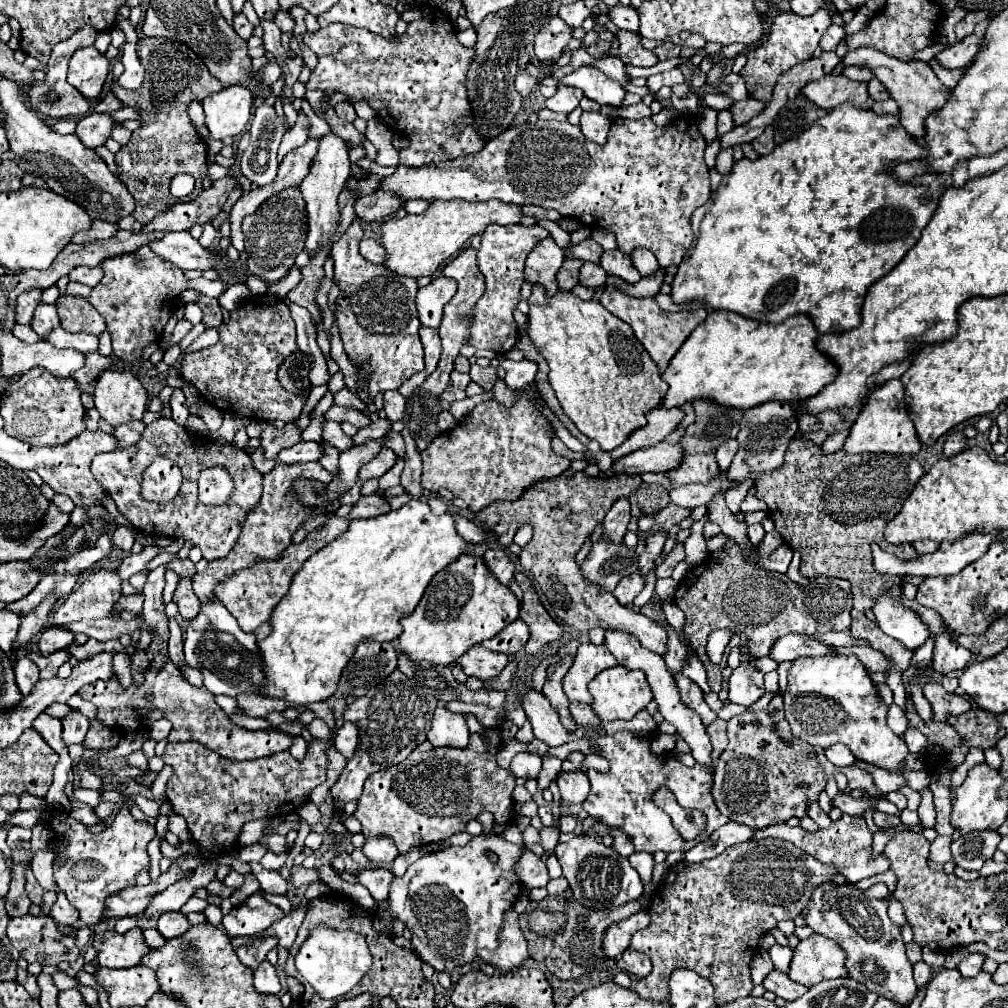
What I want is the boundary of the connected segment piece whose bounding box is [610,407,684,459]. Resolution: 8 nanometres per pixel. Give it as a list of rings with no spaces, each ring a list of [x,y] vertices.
[[[656,407],[652,411],[646,413],[648,423],[636,431],[632,431],[632,435],[628,435],[628,439],[616,447],[614,451],[610,451],[612,459],[620,459],[620,455],[628,455],[636,449],[660,443],[668,433],[672,433],[676,429],[676,425],[682,421],[684,413],[680,409],[664,409],[664,407]]]

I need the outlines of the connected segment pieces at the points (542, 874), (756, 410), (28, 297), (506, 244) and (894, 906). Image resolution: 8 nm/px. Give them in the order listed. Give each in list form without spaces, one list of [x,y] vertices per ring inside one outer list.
[[[524,851],[522,861],[516,865],[516,873],[518,873],[520,881],[530,889],[532,887],[546,887],[546,883],[550,881],[546,863],[530,851]]]
[[[768,401],[758,407],[752,407],[744,411],[740,421],[740,433],[738,433],[738,453],[728,469],[728,475],[736,473],[750,473],[754,479],[762,473],[772,473],[772,469],[780,467],[784,461],[784,451],[790,443],[790,439],[798,433],[798,417],[792,413],[792,405],[784,401]]]
[[[40,289],[26,291],[18,297],[18,307],[16,307],[16,321],[18,323],[22,323],[22,325],[32,323],[32,315],[34,315],[34,309],[38,307],[38,303],[40,303],[40,297],[42,297]]]
[[[488,225],[482,233],[482,245],[478,249],[478,267],[482,275],[486,277],[486,291],[476,303],[474,323],[470,327],[470,345],[476,349],[490,349],[498,355],[508,353],[514,349],[518,331],[514,323],[514,309],[520,301],[520,285],[524,281],[524,261],[528,253],[534,249],[534,245],[548,237],[548,231],[532,225]]]
[[[892,901],[892,903],[890,903],[890,907],[888,907],[888,915],[890,915],[890,919],[892,919],[892,923],[894,923],[896,927],[904,927],[904,925],[906,925],[904,909],[902,909],[902,905],[900,905],[898,901]]]

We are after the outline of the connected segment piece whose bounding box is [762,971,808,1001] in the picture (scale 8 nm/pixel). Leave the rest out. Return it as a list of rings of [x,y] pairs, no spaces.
[[[770,971],[762,985],[786,1001],[796,1001],[804,995],[804,991],[808,991],[804,985],[794,983],[792,979],[788,979],[786,973],[780,973],[780,971]]]

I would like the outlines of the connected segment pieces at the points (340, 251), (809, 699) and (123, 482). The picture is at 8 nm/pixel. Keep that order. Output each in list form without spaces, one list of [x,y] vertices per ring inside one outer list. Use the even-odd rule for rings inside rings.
[[[354,219],[354,223],[348,227],[348,231],[332,245],[330,259],[334,261],[334,283],[340,287],[340,295],[336,299],[336,325],[340,329],[340,339],[344,343],[346,355],[360,365],[360,369],[368,375],[368,395],[374,399],[378,393],[388,389],[398,389],[402,381],[412,377],[414,373],[424,369],[424,351],[418,337],[418,311],[414,305],[414,297],[418,291],[416,279],[412,277],[400,277],[390,273],[388,269],[374,265],[366,261],[358,253],[358,243],[364,237],[364,231],[360,227],[360,221]]]
[[[856,655],[800,657],[792,661],[788,671],[788,689],[784,691],[784,711],[788,723],[796,729],[798,739],[820,749],[844,743],[856,759],[902,775],[906,785],[916,791],[930,785],[928,773],[904,767],[904,759],[910,753],[908,745],[886,725],[888,705],[880,699],[870,673]]]
[[[162,417],[150,423],[136,445],[112,453],[96,455],[92,459],[92,473],[102,483],[102,487],[110,493],[110,497],[118,505],[118,511],[138,531],[144,531],[154,537],[164,533],[166,537],[172,539],[192,541],[202,549],[206,561],[224,559],[224,555],[228,555],[228,551],[234,547],[240,535],[240,527],[244,525],[244,515],[248,515],[248,511],[256,507],[262,491],[262,473],[254,469],[248,451],[238,449],[234,445],[220,445],[202,435],[192,435],[184,427],[176,425],[170,417]],[[156,455],[168,455],[182,469],[184,481],[180,493],[168,503],[148,503],[148,501],[144,503],[144,499],[140,499],[138,495],[142,471],[150,465],[150,461]],[[212,465],[224,465],[230,471],[232,479],[236,481],[236,489],[232,497],[222,507],[210,507],[198,501],[198,473]]]

